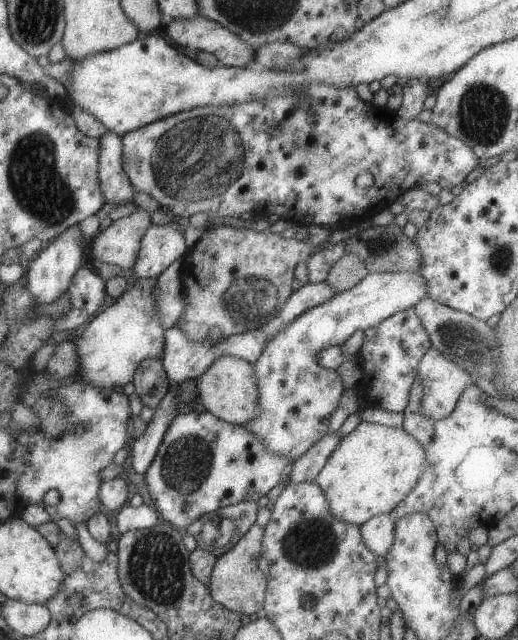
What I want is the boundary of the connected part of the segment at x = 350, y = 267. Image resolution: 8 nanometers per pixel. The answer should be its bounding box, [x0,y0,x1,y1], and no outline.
[326,252,369,293]

